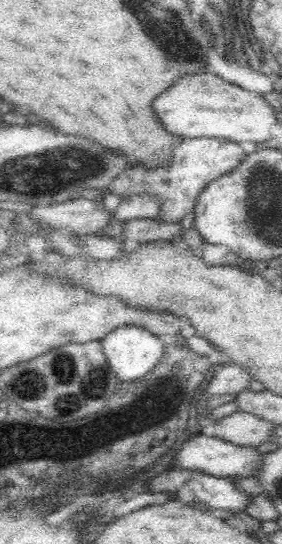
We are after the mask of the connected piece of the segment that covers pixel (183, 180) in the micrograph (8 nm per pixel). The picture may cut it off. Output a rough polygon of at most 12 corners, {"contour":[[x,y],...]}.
{"contour":[[185,139],[169,164],[133,166],[105,192],[158,200],[159,222],[192,212],[201,189],[245,151],[227,139]]}

